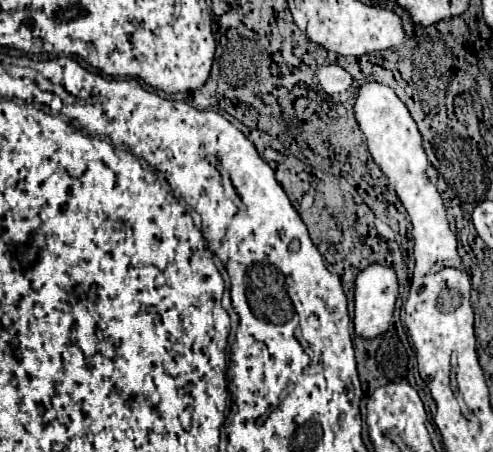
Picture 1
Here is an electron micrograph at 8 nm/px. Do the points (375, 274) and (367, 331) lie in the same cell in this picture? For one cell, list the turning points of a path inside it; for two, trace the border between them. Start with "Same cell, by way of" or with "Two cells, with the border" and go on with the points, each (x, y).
Same cell, by way of (366, 326)

